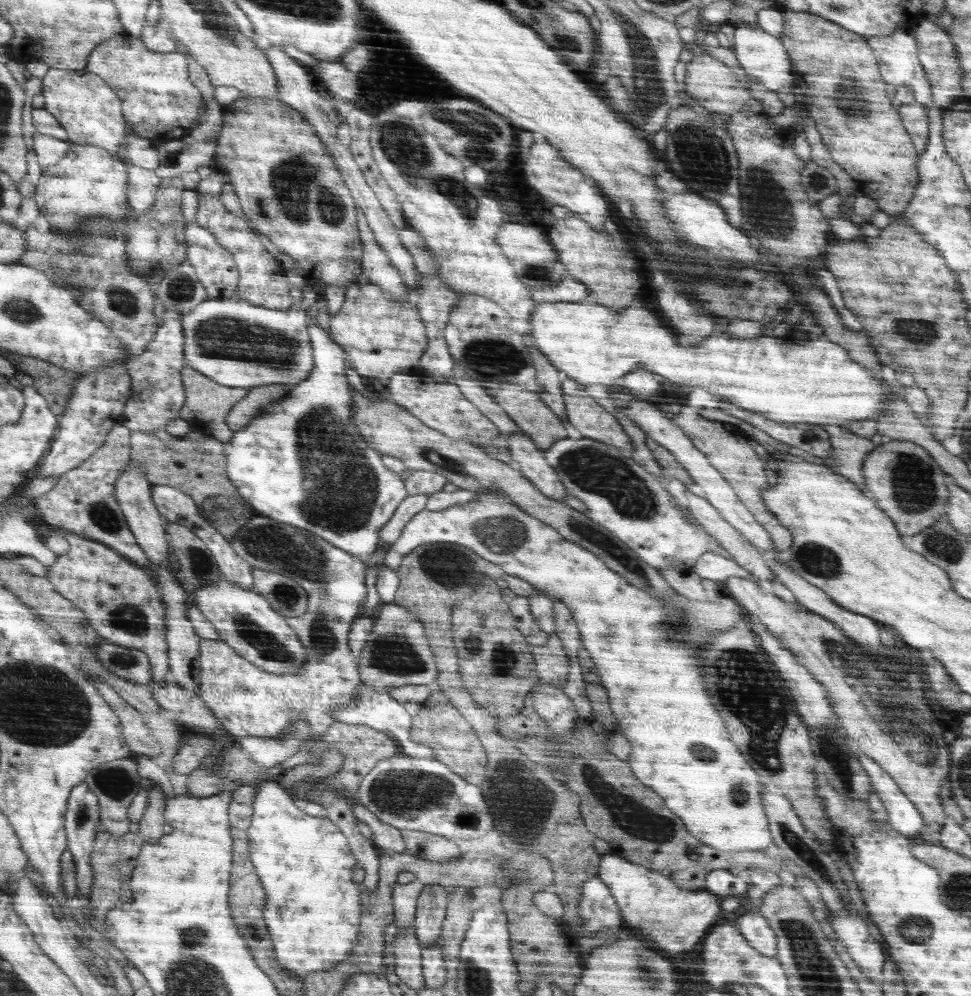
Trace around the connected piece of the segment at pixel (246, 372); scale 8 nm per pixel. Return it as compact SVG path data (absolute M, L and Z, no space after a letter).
M210 298L185 316L187 366L234 388L304 382L316 363L307 324L307 312L313 308L314 298L288 310L260 308L245 298Z

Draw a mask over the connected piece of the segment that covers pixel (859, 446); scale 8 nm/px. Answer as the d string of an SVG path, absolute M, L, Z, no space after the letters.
M842 426L840 436L832 437L834 454L832 459L826 459L824 465L832 466L834 472L841 474L848 481L852 481L855 486L865 488L864 476L862 476L862 465L865 458L877 447L870 438L856 436Z

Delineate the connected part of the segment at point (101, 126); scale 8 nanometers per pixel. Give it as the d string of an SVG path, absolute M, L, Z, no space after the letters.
M51 68L43 78L43 86L45 107L68 129L73 144L107 148L117 155L122 143L131 138L131 135L126 135L128 120L121 96L98 73L87 69L75 71Z

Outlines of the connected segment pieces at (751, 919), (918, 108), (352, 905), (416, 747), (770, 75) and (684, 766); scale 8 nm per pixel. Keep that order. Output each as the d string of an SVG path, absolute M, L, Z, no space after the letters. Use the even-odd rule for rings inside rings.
M746 912L736 919L735 924L758 953L776 958L775 932L760 913Z
M900 104L902 120L918 152L925 152L929 144L929 116L923 104Z
M264 780L257 783L256 786L258 786L259 789L257 790L256 798L252 802L253 810L248 835L252 842L252 863L256 868L258 877L261 878L264 884L264 888L267 890L267 894L269 894L264 919L266 920L268 932L273 941L274 950L277 952L277 960L281 962L281 968L287 969L289 974L299 976L299 978L305 978L306 974L310 974L310 972L334 969L347 960L354 947L356 947L357 939L360 938L363 889L361 884L357 885L356 882L352 880L352 871L357 864L356 855L349 848L348 838L341 833L341 830L338 829L332 821L326 817L316 817L305 814L304 810L299 809L294 796L288 792L286 788L281 788L276 781Z
M361 682L360 687L357 688L357 698L359 698L357 703L334 711L333 719L344 724L368 725L378 732L386 733L399 745L401 754L428 759L435 758L433 748L425 744L415 743L411 739L411 722L413 717L404 709L403 704L400 704L389 695L389 691L375 691L371 686Z
M734 22L733 26L735 27L734 49L736 58L747 76L756 79L773 91L778 91L782 86L793 87L795 85L793 64L789 60L789 54L781 38L768 34L768 32L760 28L760 25L754 23Z
M497 488L491 490L485 490L481 494L475 493L475 500L471 500L468 504L457 504L451 506L446 511L429 511L425 508L421 512L417 512L402 529L400 536L396 539L394 545L389 545L389 548L382 554L381 560L389 568L396 571L401 566L401 559L410 552L416 550L421 544L428 543L458 543L462 546L470 548L471 551L478 553L478 556L489 559L490 562L497 564L500 568L505 569L505 573L510 576L517 576L522 580L528 582L535 588L545 592L546 595L553 597L554 600L558 599L562 601L571 611L574 621L577 622L578 630L580 630L580 636L582 636L582 644L584 648L590 652L592 656L592 662L598 666L598 672L600 672L600 678L602 678L602 684L606 686L608 690L608 696L610 696L610 708L614 712L614 716L618 716L618 724L624 726L624 736L628 738L630 744L632 744L632 750L630 760L628 764L634 771L634 774L638 777L638 780L642 784L649 786L654 792L657 792L665 800L665 804L669 807L672 813L676 813L678 817L685 824L685 828L690 834L693 834L698 841L709 845L711 848L716 848L718 851L723 852L765 852L770 846L770 830L768 814L765 812L765 804L760 798L760 792L762 792L762 782L758 780L758 774L756 770L744 760L744 756L740 754L740 750L736 750L734 742L728 738L728 732L726 732L726 726L722 722L722 718L718 716L716 708L710 704L710 696L704 688L704 680L702 680L702 670L700 670L700 662L696 658L696 650L698 646L702 646L710 634L716 634L716 632L722 632L722 630L730 630L736 626L738 620L742 620L744 611L742 606L731 596L728 598L728 594L724 594L724 604L714 604L713 599L710 601L699 601L699 600L688 600L686 596L676 596L672 600L664 599L662 604L659 598L654 598L650 594L644 594L640 588L636 586L630 586L620 574L616 572L610 572L606 568L606 564L598 558L595 554L589 551L589 549L582 548L582 545L574 544L573 541L566 541L562 538L561 533L557 529L547 525L545 521L538 520L537 517L532 517L524 509L518 508L517 504L513 503L513 500L509 499L509 496L505 496L504 492L499 492ZM690 616L692 618L692 626L688 626L688 630L674 630L672 624L684 624L682 620Z

